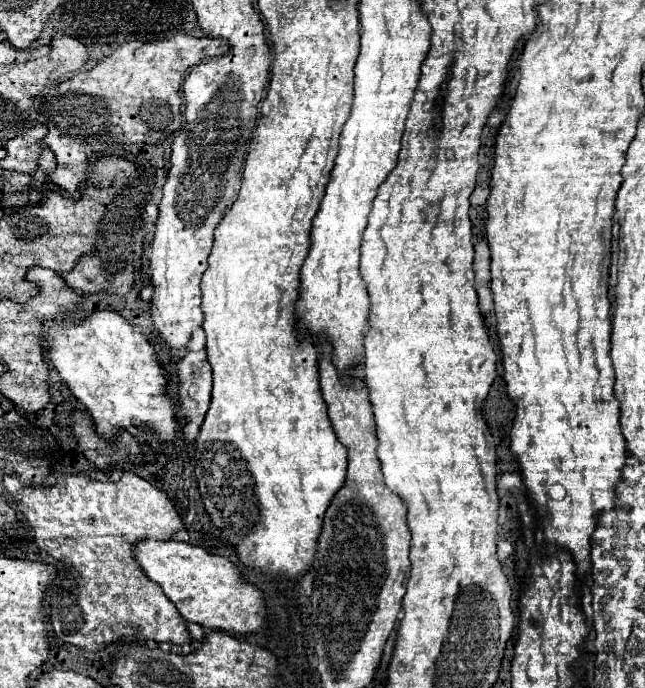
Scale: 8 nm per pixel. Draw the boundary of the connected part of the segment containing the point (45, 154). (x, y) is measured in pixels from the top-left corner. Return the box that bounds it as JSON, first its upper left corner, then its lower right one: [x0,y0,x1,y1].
[38,147,56,173]

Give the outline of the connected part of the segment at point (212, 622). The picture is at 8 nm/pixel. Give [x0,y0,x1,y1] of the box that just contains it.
[132,539,266,633]

